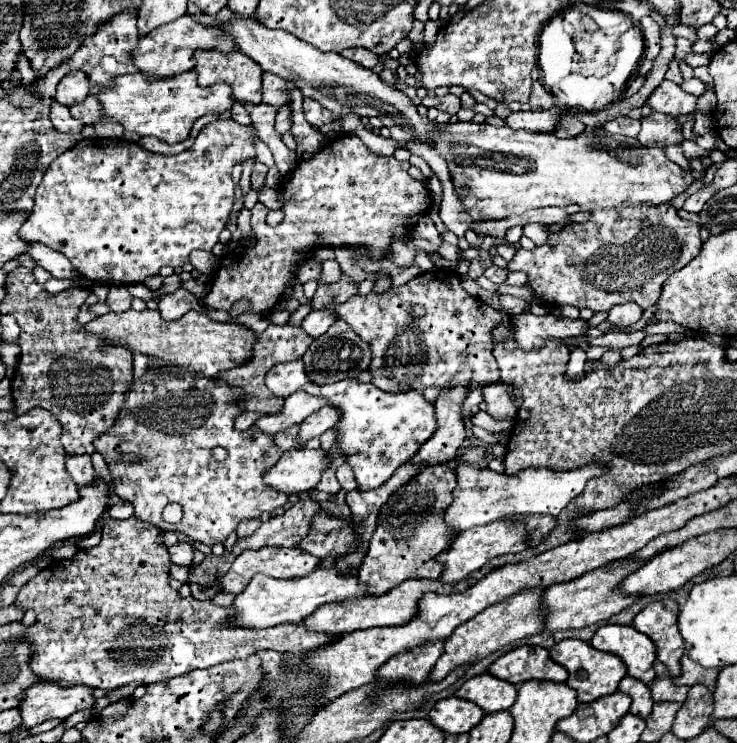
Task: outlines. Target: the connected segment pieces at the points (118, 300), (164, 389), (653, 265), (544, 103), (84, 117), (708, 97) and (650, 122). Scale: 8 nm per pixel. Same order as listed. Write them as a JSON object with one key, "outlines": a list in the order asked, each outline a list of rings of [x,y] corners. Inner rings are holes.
{"outlines":[[[[112,285],[106,303],[110,305],[112,311],[120,313],[120,311],[130,309],[130,305],[132,305],[132,295],[128,293],[128,289],[126,289],[124,285]]],[[[148,369],[146,375],[134,381],[132,389],[128,389],[128,399],[124,401],[124,411],[116,417],[114,427],[110,427],[104,435],[100,435],[94,441],[94,449],[104,457],[113,479],[114,493],[122,499],[134,505],[134,515],[142,521],[154,523],[156,527],[164,531],[180,531],[188,535],[192,541],[216,545],[224,543],[226,537],[236,531],[238,523],[242,519],[254,519],[262,513],[272,513],[278,507],[284,507],[288,503],[288,495],[282,491],[272,491],[264,483],[264,471],[280,459],[282,451],[274,445],[274,435],[264,435],[258,427],[250,427],[246,431],[234,429],[234,419],[240,415],[240,401],[244,401],[244,393],[232,389],[230,385],[210,379],[206,375],[170,375],[170,371],[152,371]],[[224,447],[226,459],[214,461],[212,449]],[[262,453],[268,453],[268,459],[262,457]],[[118,455],[132,455],[138,459],[138,463],[130,463],[124,459],[118,459]],[[168,503],[180,503],[184,517],[180,523],[170,525],[162,519],[162,509]]],[[[632,205],[620,209],[600,209],[590,215],[584,223],[570,223],[560,233],[552,233],[542,247],[532,251],[518,249],[516,257],[508,263],[508,269],[520,269],[528,273],[528,285],[534,295],[552,307],[574,305],[578,309],[590,307],[592,311],[610,311],[614,305],[634,301],[642,309],[658,303],[664,281],[686,267],[702,247],[700,227],[692,221],[678,217],[678,211],[672,205]]],[[[534,81],[534,85],[532,85],[532,93],[530,93],[530,101],[528,103],[530,103],[532,111],[546,111],[546,109],[554,107],[552,95],[538,81]]],[[[88,95],[84,99],[84,103],[70,107],[70,113],[76,119],[80,119],[82,123],[96,123],[96,121],[104,119],[104,115],[100,115],[100,101],[96,99],[96,95]]],[[[708,89],[702,97],[698,97],[698,111],[700,113],[710,113],[716,107],[716,95],[712,89]]],[[[650,113],[648,117],[642,117],[642,131],[638,135],[640,145],[644,147],[668,147],[678,145],[684,141],[682,125],[676,121],[674,115],[664,113]]]]}

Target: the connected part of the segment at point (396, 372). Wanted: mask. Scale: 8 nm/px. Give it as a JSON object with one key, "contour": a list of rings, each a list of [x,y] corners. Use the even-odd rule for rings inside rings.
{"contour":[[[430,271],[424,275],[418,275],[416,279],[408,281],[402,287],[390,287],[384,293],[374,293],[370,291],[368,295],[354,295],[350,297],[346,303],[334,305],[334,311],[338,313],[340,319],[344,319],[348,325],[352,325],[352,329],[356,331],[356,335],[360,335],[364,341],[370,343],[372,347],[372,361],[422,361],[422,375],[406,375],[402,373],[398,367],[382,367],[376,369],[374,365],[370,367],[372,373],[372,383],[388,393],[402,393],[402,391],[410,391],[416,389],[420,393],[424,393],[424,397],[428,401],[436,401],[438,395],[442,393],[444,385],[456,375],[456,371],[462,365],[470,365],[474,369],[472,379],[478,381],[478,387],[482,387],[484,383],[492,383],[500,379],[500,372],[497,362],[492,357],[492,329],[496,325],[500,325],[500,321],[504,319],[502,313],[494,311],[490,305],[486,305],[480,299],[470,297],[462,285],[460,285],[460,275],[456,271]],[[412,305],[424,305],[426,307],[426,315],[424,319],[412,319],[408,315]]]}

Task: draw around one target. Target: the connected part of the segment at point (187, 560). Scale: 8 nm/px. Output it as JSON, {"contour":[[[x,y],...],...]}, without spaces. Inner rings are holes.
{"contour":[[[176,543],[176,545],[168,547],[170,561],[174,565],[182,565],[182,567],[190,567],[192,565],[192,551],[194,551],[194,547],[190,543]]]}

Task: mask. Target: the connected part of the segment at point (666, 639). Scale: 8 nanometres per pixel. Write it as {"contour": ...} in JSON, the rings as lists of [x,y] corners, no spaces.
{"contour":[[[662,599],[650,603],[634,619],[634,629],[648,635],[656,649],[658,659],[668,667],[670,675],[680,675],[680,659],[684,655],[684,641],[678,631],[680,607],[674,599]]]}

